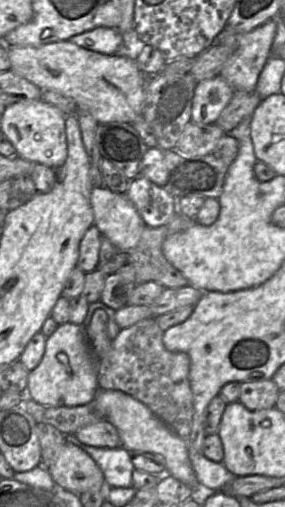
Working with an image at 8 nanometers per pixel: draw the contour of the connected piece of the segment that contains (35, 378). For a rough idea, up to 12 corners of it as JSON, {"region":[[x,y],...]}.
{"region":[[58,325],[26,396],[45,406],[94,400],[98,360],[83,326]]}

